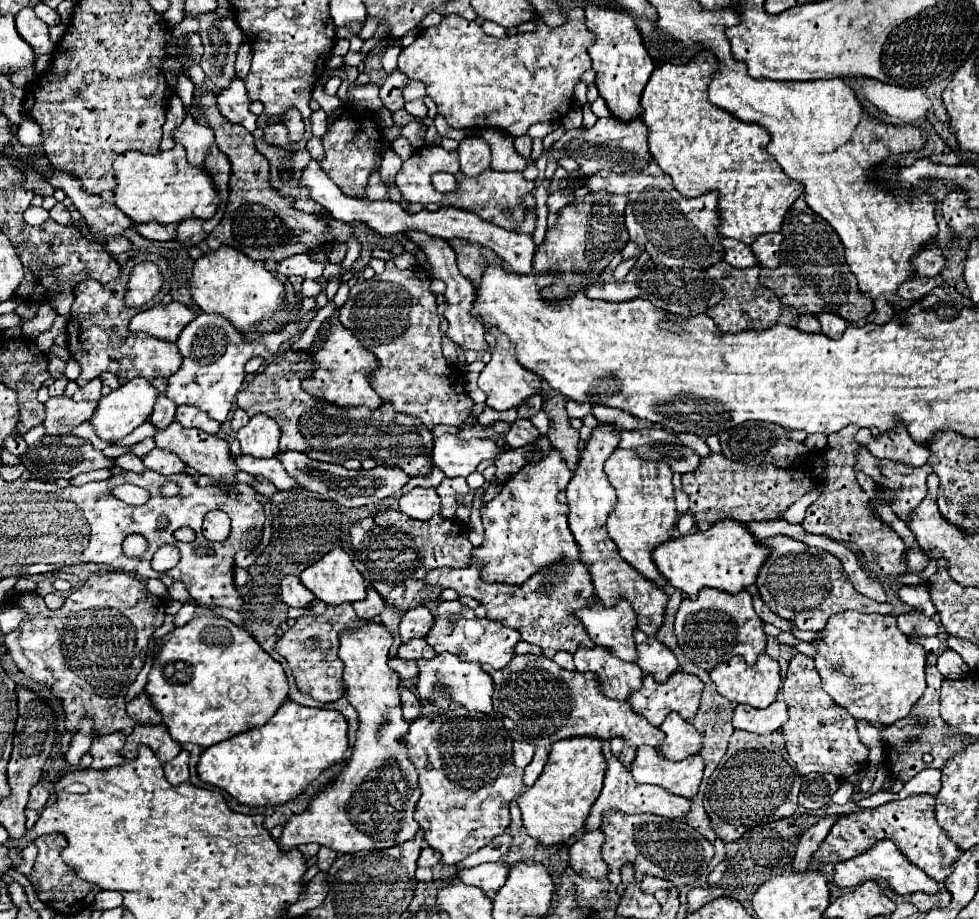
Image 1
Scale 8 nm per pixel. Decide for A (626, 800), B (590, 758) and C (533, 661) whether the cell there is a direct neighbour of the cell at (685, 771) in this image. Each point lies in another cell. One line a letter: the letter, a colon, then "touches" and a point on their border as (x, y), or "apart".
A: touches (655, 785)
B: apart
C: touches (647, 744)

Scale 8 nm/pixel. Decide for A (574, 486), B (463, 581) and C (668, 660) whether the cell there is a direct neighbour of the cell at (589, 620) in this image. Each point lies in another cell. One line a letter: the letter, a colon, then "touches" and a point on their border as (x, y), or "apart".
A: touches (618, 601)
B: touches (581, 622)
C: touches (635, 644)

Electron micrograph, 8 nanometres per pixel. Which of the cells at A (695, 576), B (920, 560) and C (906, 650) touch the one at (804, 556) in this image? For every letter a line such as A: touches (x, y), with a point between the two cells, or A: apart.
A: touches (764, 561)
B: apart
C: touches (855, 611)

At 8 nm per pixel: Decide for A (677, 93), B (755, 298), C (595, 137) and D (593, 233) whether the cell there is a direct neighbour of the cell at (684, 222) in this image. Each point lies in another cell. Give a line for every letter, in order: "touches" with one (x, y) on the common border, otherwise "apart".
A: touches (692, 196)
B: touches (714, 263)
C: touches (619, 172)
D: touches (624, 207)

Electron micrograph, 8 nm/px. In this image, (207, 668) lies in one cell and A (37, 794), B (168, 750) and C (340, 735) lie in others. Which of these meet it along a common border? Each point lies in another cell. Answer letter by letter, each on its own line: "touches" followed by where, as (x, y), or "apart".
A: apart
B: touches (170, 735)
C: touches (249, 729)

